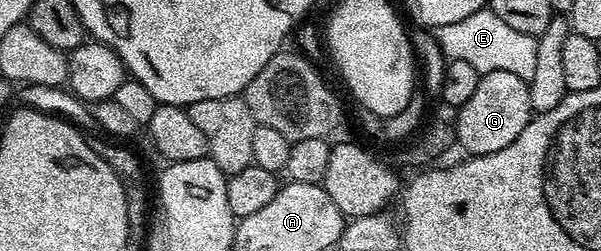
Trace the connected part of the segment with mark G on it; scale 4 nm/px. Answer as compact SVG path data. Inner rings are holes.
M493 70L480 75L477 90L458 110L455 139L458 147L471 156L493 154L497 150L505 150L525 130L531 121L532 110L529 102L527 81L517 78L517 74L509 74L509 70Z

